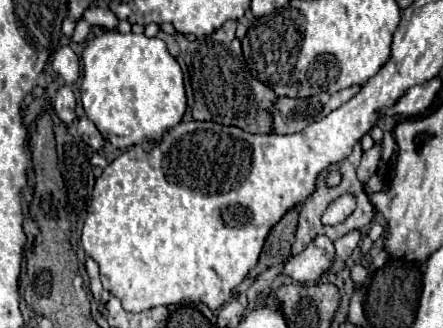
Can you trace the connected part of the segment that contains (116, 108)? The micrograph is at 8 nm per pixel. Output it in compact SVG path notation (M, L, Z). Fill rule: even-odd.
M106 31L90 41L86 41L82 49L84 77L82 77L82 105L88 119L96 125L106 141L110 141L118 149L126 149L132 145L142 145L150 151L152 143L162 139L162 135L176 127L186 111L186 95L182 83L182 69L176 59L168 53L166 43L158 37L148 39L146 35L134 33L118 33Z

